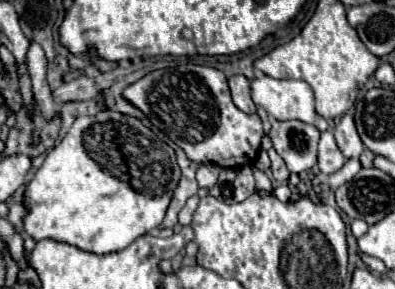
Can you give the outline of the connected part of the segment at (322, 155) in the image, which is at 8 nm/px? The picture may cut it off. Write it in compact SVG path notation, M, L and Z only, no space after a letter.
M325 130L321 134L321 140L319 140L319 148L317 148L317 166L323 174L333 174L337 172L341 166L345 164L345 158L343 154L339 152L337 144L335 144L335 138L333 138L333 132L331 130Z

